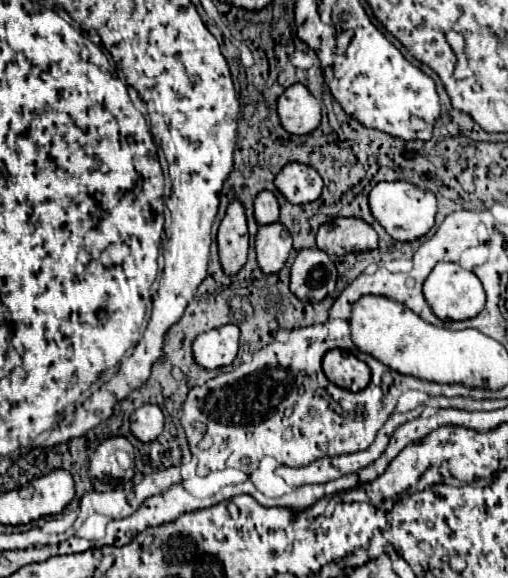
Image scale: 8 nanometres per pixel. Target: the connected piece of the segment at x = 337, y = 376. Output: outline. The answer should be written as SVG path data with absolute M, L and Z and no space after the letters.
M329 350L323 358L323 372L335 384L351 392L359 392L369 384L371 370L365 362L347 350Z

